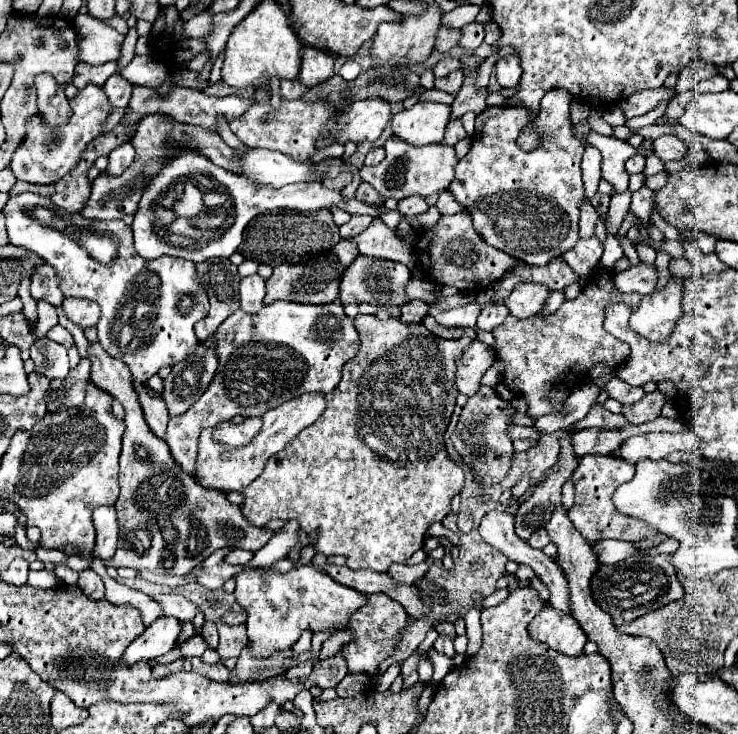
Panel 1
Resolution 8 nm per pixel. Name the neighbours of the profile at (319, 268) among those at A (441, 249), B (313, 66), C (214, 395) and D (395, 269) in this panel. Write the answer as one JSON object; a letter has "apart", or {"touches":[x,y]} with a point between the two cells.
{"A":"apart","B":"apart","C":{"touches":[298,302]},"D":{"touches":[343,274]}}

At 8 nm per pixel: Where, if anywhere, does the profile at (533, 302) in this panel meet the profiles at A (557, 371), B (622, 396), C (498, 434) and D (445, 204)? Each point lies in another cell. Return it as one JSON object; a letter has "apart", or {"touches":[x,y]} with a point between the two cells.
{"A":{"touches":[524,317]},"B":"apart","C":"apart","D":"apart"}

